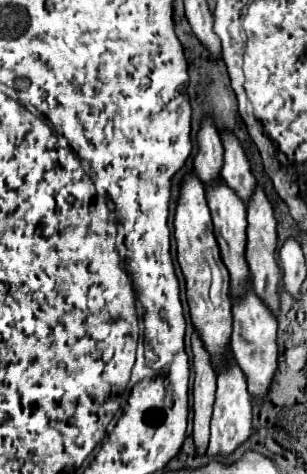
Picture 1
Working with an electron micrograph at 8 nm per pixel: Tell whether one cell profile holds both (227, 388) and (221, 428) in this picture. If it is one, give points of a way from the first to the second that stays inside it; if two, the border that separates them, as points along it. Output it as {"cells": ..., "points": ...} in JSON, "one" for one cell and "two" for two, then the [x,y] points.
{"cells":"one","points":[[224,421]]}

